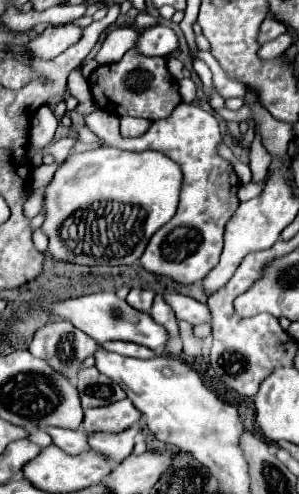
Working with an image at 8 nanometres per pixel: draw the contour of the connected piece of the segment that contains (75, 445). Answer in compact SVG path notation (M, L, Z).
M47 426L43 430L53 438L53 444L59 446L61 450L65 450L67 454L79 454L83 450L89 450L85 430L81 430L81 428L79 430L65 430L65 428Z

